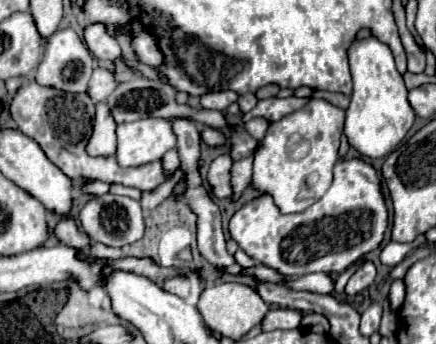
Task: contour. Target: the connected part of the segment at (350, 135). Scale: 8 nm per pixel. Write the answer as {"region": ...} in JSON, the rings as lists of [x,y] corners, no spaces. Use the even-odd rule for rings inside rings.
{"region":[[[373,36],[351,44],[349,66],[353,76],[353,94],[345,118],[345,136],[363,156],[383,158],[405,138],[415,122],[415,112],[407,100],[403,76],[395,68],[391,48]]]}

